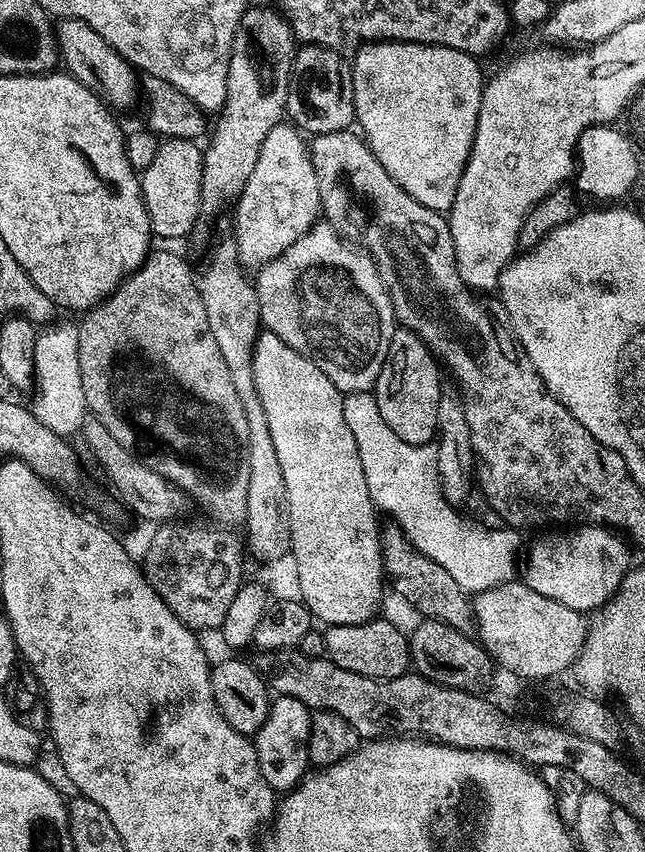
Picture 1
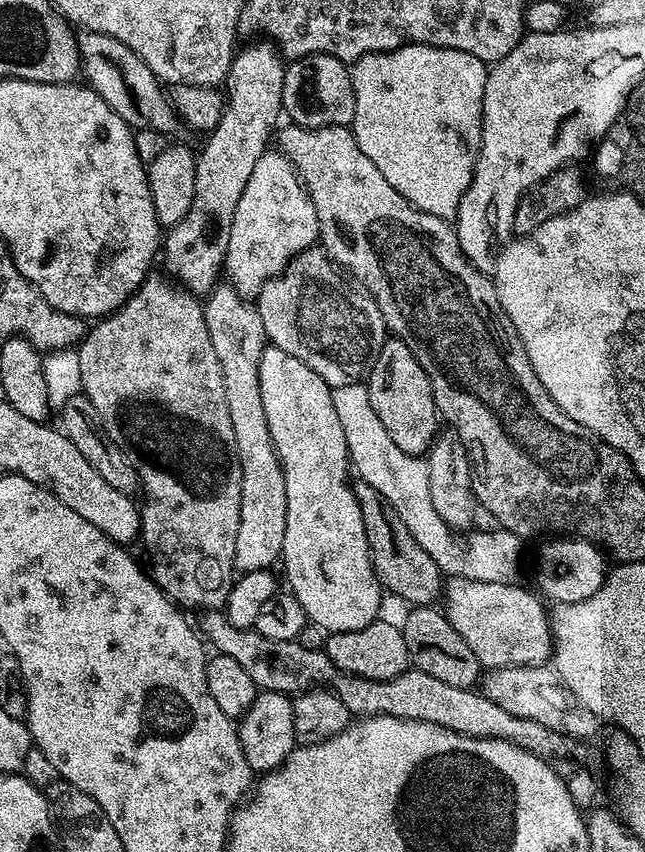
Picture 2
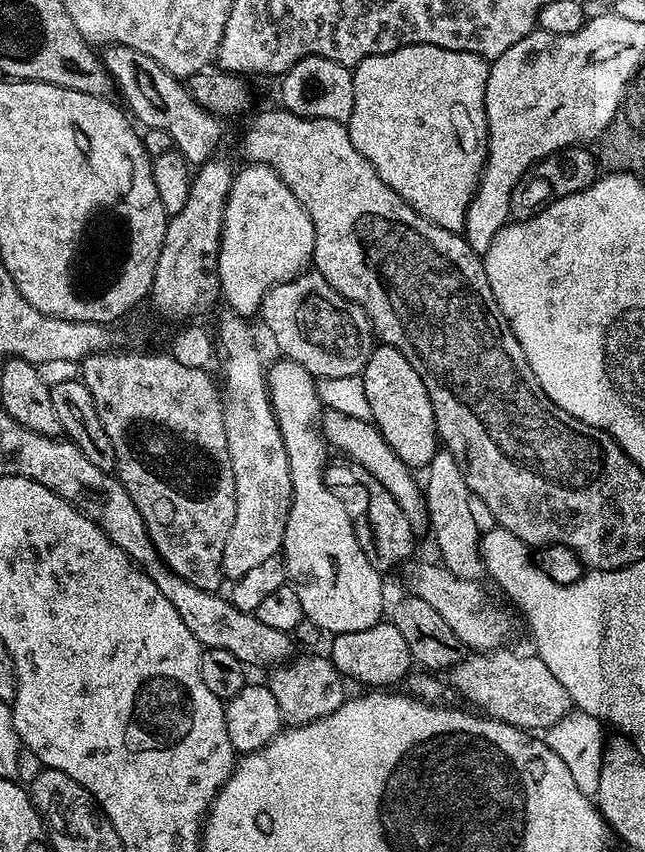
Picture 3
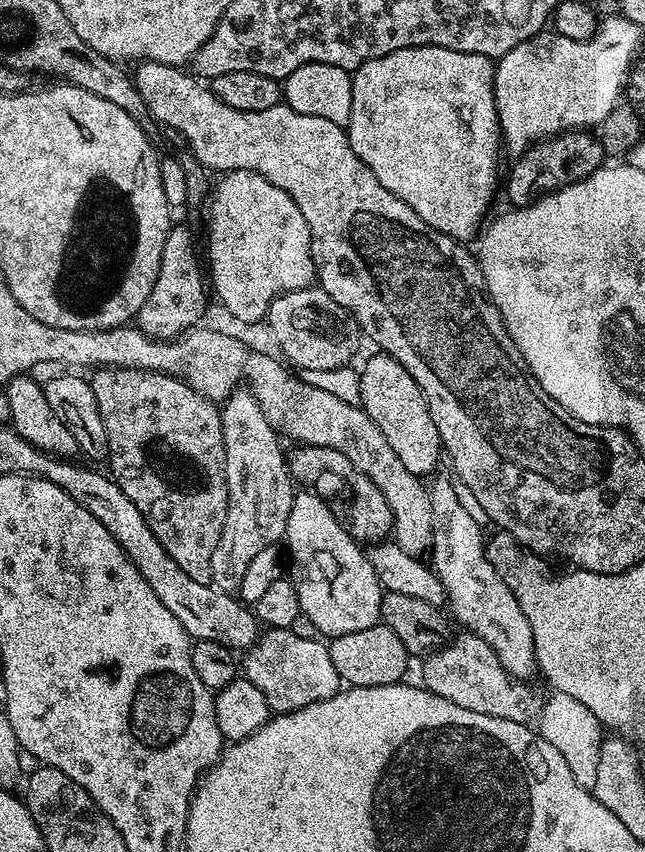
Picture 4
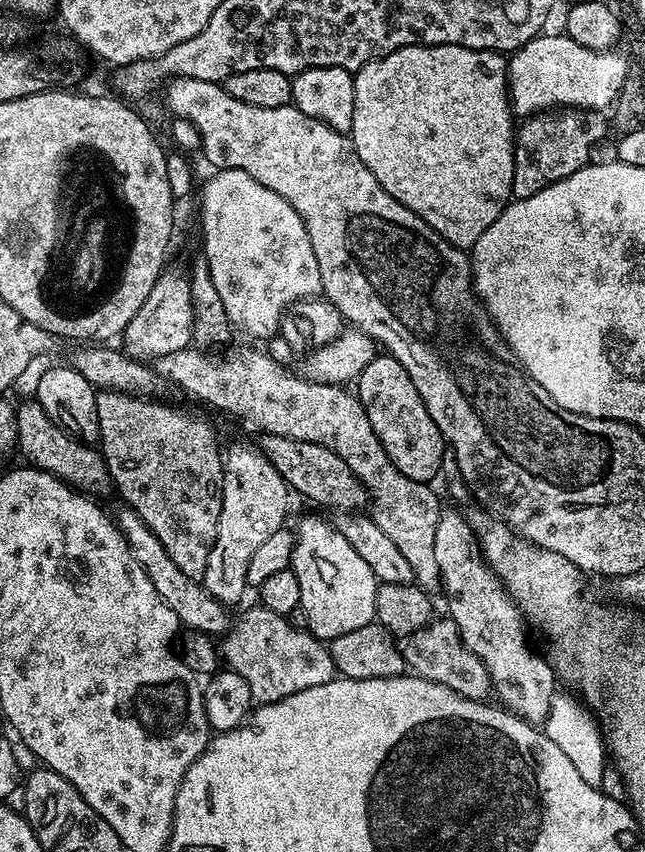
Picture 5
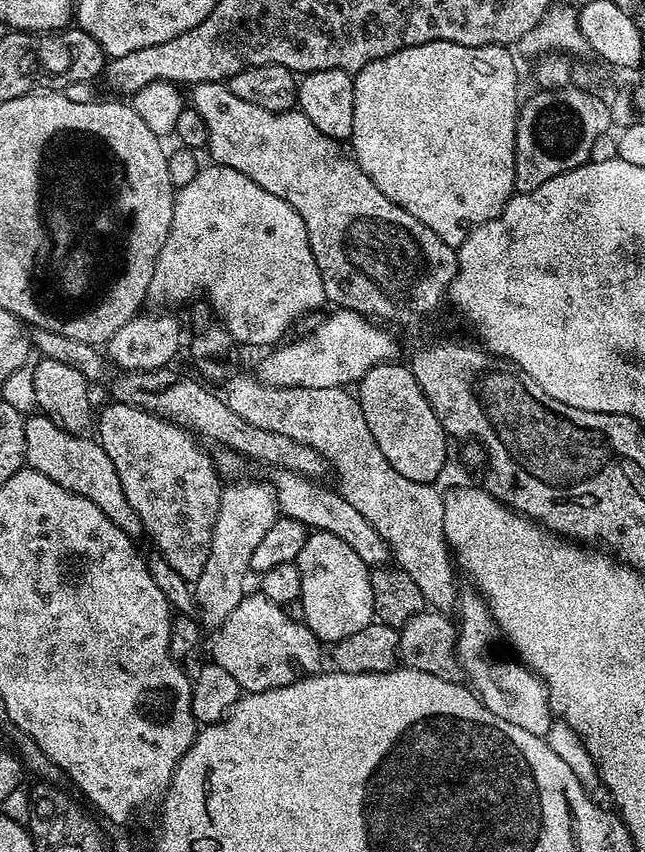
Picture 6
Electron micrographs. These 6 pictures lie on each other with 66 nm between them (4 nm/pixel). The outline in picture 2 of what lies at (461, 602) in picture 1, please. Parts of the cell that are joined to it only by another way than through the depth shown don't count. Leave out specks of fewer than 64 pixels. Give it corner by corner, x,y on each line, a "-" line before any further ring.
357,483
354,491
362,510
364,537
368,540
368,549
372,551
372,568
381,585
387,591
389,588
394,595
409,600
409,605
435,605
442,596
442,573
434,558
430,558
430,554
426,554
426,550
414,542
410,530
406,530
406,522
398,518
398,514
384,503
369,484

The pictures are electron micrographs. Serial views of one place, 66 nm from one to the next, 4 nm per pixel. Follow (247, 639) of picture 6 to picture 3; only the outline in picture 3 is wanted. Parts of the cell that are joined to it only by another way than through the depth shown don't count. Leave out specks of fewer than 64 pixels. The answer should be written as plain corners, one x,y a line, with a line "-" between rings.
297,655
271,669
266,677
268,689
274,694
274,702
278,702
281,717
292,726
309,724
318,718
326,718
334,714
334,710
338,710
338,706
342,706
346,699
345,677
341,676
340,671
332,665
331,659
327,655
304,655
308,656

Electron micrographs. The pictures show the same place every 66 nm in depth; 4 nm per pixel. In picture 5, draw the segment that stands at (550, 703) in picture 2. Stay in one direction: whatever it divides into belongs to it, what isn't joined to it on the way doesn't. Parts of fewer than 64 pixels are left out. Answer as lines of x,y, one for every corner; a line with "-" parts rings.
442,616
442,619
439,617
422,630
415,632
407,639
402,651
404,663
413,675
438,682
439,685
446,686
463,697
487,701
493,691
492,680
485,664
467,648
461,638
461,631
449,616

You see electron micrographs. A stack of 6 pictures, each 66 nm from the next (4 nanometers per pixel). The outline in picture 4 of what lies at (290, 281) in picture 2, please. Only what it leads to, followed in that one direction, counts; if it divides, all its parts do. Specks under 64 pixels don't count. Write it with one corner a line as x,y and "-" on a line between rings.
319,286
283,292
274,298
268,307
267,324
277,346
284,351
283,359
289,365
297,364
300,370
334,370
351,365
352,355
359,350
362,341
360,325
352,313
338,306

